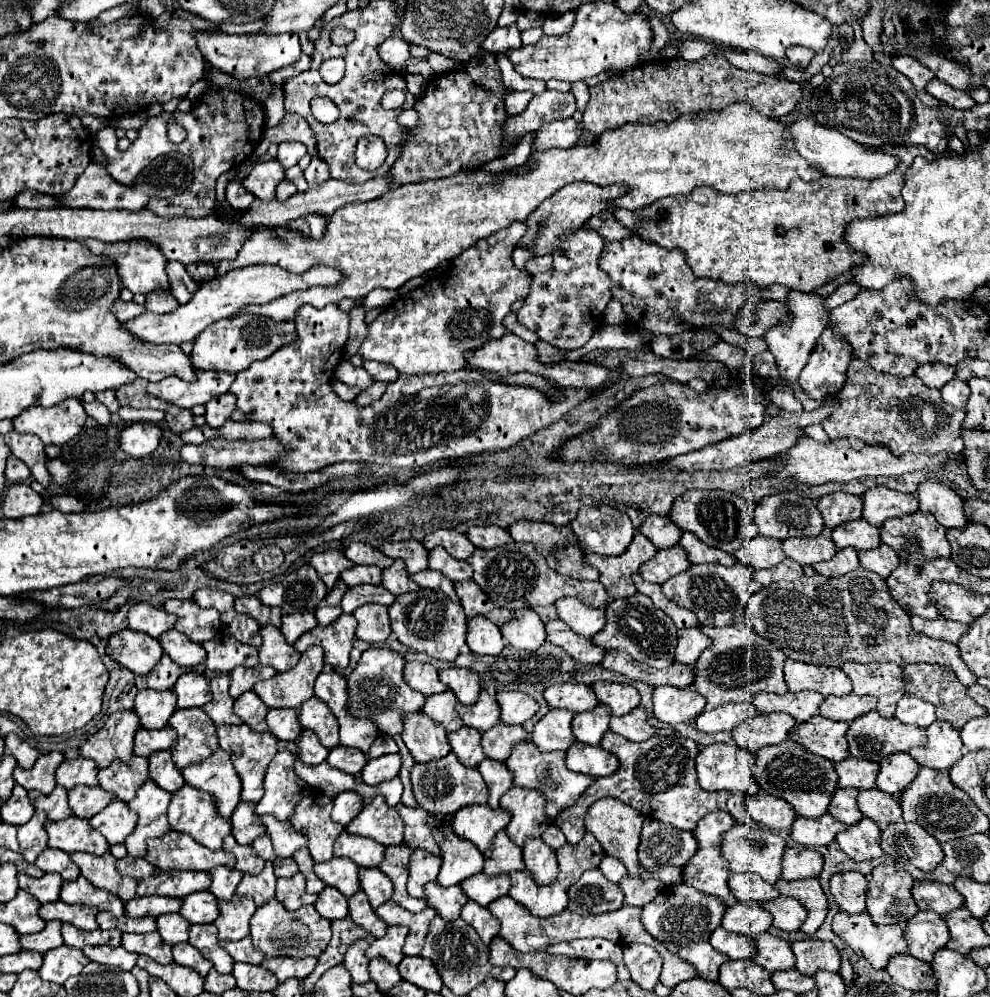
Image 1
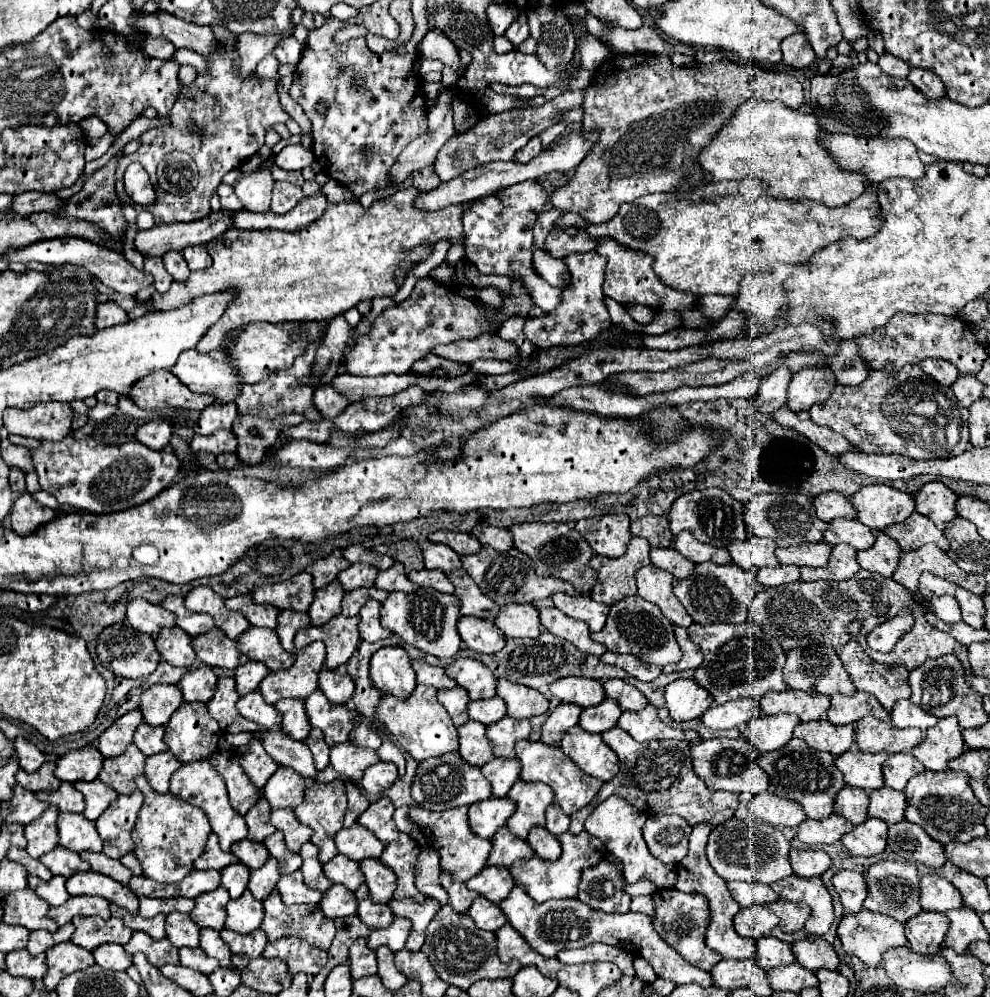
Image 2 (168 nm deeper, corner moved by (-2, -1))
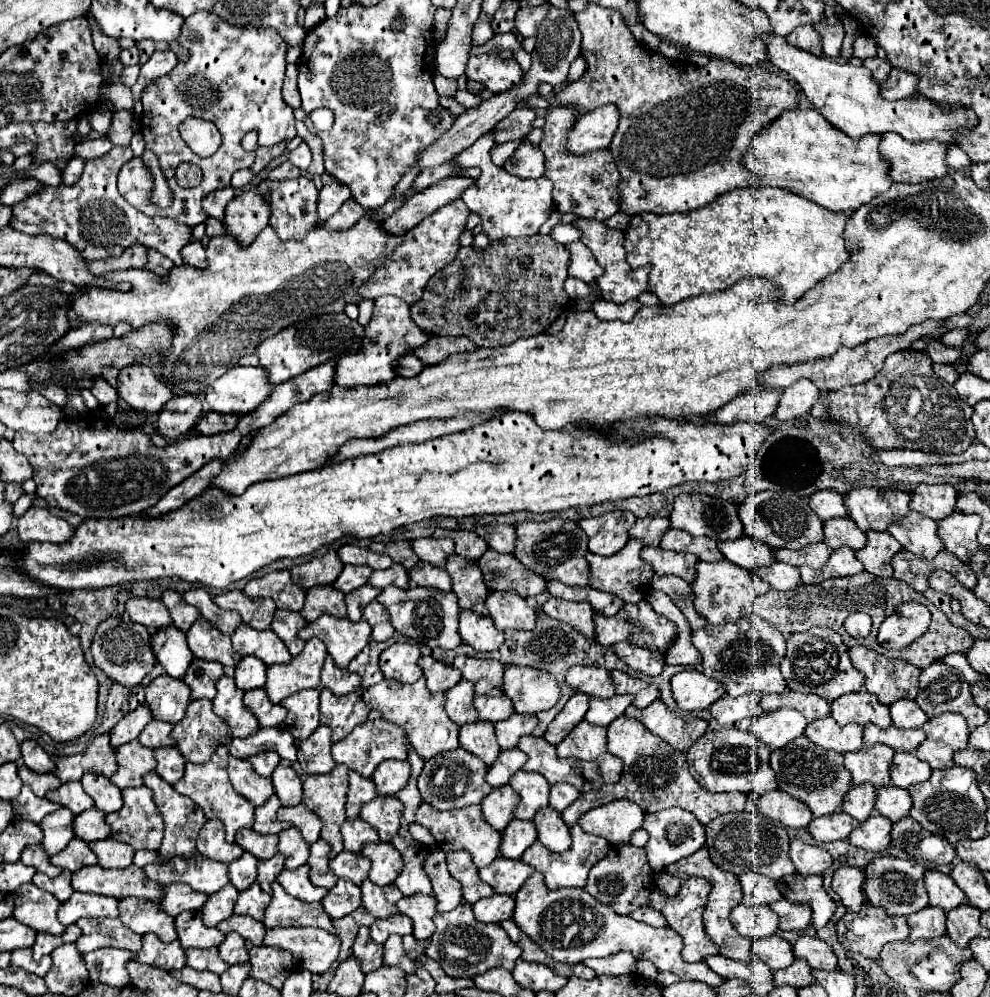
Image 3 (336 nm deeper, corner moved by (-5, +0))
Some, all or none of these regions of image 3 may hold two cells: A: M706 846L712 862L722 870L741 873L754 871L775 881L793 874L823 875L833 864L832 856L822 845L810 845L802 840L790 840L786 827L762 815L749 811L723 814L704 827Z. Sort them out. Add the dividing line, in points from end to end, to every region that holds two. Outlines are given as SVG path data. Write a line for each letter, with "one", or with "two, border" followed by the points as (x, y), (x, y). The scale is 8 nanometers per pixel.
A: two, border (790, 840), (788, 843), (788, 857), (796, 870)

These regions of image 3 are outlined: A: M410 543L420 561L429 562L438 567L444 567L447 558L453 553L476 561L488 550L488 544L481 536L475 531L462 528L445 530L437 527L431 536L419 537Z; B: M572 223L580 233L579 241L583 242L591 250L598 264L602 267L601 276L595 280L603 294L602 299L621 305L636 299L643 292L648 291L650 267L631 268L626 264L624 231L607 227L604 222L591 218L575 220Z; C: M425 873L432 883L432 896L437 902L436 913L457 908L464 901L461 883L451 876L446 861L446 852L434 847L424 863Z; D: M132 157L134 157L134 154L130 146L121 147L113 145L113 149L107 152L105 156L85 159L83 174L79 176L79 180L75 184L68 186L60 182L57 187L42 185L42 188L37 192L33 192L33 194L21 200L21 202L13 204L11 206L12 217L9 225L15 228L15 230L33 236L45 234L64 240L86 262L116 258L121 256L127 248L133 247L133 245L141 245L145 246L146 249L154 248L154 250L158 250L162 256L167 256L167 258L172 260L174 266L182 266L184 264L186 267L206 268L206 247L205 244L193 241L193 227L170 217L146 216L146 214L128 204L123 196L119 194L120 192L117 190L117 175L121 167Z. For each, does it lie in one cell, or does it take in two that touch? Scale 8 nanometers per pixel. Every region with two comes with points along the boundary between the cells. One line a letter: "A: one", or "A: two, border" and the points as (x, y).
A: two, border (431, 536), (448, 537), (453, 543), (455, 552)
B: one
C: one
D: two, border (192, 240), (181, 249), (180, 257), (183, 263)

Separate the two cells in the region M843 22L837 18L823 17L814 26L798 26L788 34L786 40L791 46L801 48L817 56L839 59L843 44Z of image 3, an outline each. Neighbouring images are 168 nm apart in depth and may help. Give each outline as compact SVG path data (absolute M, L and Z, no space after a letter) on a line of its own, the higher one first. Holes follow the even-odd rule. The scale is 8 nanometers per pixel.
M823 17L814 27L821 36L824 55L830 59L839 59L845 36L843 22L837 18Z
M798 26L791 34L787 35L786 40L788 40L788 44L801 48L801 50L811 52L817 56L824 55L821 36L815 31L814 26Z

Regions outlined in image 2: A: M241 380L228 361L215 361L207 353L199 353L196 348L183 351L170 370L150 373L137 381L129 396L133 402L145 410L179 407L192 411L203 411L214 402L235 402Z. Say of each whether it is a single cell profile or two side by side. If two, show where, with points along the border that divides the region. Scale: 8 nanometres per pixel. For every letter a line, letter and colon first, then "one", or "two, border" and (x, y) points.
A: two, border (168, 370), (193, 392), (210, 394), (215, 401)

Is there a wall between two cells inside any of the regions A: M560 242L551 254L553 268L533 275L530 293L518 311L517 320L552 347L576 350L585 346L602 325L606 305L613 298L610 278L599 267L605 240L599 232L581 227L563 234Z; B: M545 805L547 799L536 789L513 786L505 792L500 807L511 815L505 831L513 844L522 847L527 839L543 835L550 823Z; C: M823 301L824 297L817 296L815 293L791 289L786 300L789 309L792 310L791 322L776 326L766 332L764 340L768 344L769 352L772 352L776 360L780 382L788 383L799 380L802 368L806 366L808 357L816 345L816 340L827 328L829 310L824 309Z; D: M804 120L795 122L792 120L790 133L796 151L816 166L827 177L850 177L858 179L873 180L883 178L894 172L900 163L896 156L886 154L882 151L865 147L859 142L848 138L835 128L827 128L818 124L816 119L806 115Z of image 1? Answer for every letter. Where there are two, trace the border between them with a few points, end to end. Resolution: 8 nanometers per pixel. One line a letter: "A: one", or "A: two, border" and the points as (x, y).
A: one
B: one
C: one
D: one

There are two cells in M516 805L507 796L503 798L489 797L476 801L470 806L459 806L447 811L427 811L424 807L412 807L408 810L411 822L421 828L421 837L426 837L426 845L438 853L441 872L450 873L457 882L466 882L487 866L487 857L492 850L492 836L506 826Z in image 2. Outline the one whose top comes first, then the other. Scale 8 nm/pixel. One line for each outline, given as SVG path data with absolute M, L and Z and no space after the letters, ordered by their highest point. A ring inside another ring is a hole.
M507 796L503 798L489 797L483 801L476 801L468 806L467 820L475 836L483 840L492 840L492 836L506 826L516 805Z
M459 806L447 811L427 811L424 807L412 807L408 810L411 822L421 828L421 837L426 837L426 845L438 853L441 872L450 873L457 882L466 882L487 866L487 857L492 850L491 840L483 840L471 832L467 820L468 806Z

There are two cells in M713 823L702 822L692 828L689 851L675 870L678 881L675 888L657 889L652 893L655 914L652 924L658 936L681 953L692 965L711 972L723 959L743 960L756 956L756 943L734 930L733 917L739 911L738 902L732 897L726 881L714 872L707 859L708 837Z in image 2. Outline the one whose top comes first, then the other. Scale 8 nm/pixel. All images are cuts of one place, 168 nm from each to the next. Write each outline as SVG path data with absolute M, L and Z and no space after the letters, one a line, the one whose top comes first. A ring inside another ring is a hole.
M702 822L692 828L688 854L675 867L676 874L678 874L678 881L675 888L686 893L701 893L709 901L709 906L711 906L711 920L710 925L707 927L705 941L710 949L714 949L714 951L722 955L723 959L727 960L750 959L756 956L757 947L755 940L739 935L734 930L733 917L739 911L739 904L732 897L730 891L728 891L726 881L719 877L718 873L714 872L707 859L708 837L714 826L713 823Z
M677 888L657 889L652 893L653 909L655 914L652 924L658 936L681 953L692 965L711 972L714 965L722 961L722 955L706 945L706 931L711 920L711 906L706 896L701 893L686 893Z

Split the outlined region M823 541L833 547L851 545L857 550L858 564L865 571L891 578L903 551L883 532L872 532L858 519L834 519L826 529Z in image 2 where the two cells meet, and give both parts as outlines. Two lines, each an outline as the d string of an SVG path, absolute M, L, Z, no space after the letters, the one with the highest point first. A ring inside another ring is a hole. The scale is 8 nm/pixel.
M834 519L826 529L823 541L833 547L841 544L851 545L857 551L867 550L876 542L875 532L858 519Z
M875 532L876 542L867 550L857 551L858 564L865 571L891 578L899 565L903 551L900 545L883 532Z

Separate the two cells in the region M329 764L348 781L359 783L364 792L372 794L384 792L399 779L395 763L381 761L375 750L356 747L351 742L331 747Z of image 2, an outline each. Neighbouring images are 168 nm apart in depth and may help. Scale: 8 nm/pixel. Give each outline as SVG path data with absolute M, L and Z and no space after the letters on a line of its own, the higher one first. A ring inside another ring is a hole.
M351 742L334 745L329 754L329 764L353 783L359 783L366 769L378 761L375 750L356 747Z
M380 760L366 769L359 784L364 792L379 794L399 779L398 773L395 763Z

